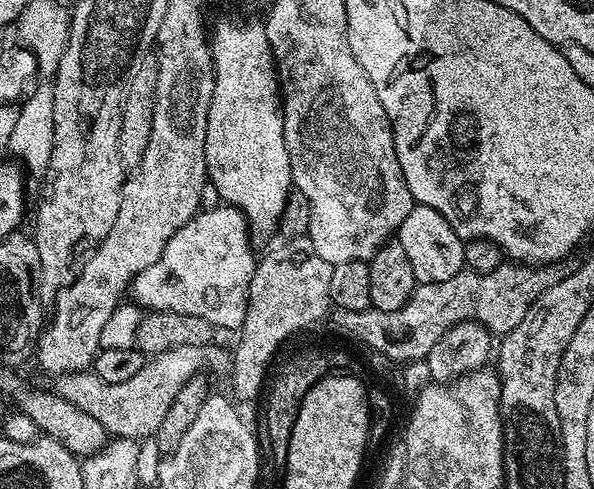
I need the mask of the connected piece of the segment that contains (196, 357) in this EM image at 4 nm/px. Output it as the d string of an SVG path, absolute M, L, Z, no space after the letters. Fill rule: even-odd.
M177 345L176 348L150 355L141 370L119 384L101 380L92 370L60 375L56 379L55 391L97 422L113 422L113 398L175 398L197 371L206 366L224 365L227 354L217 346Z

